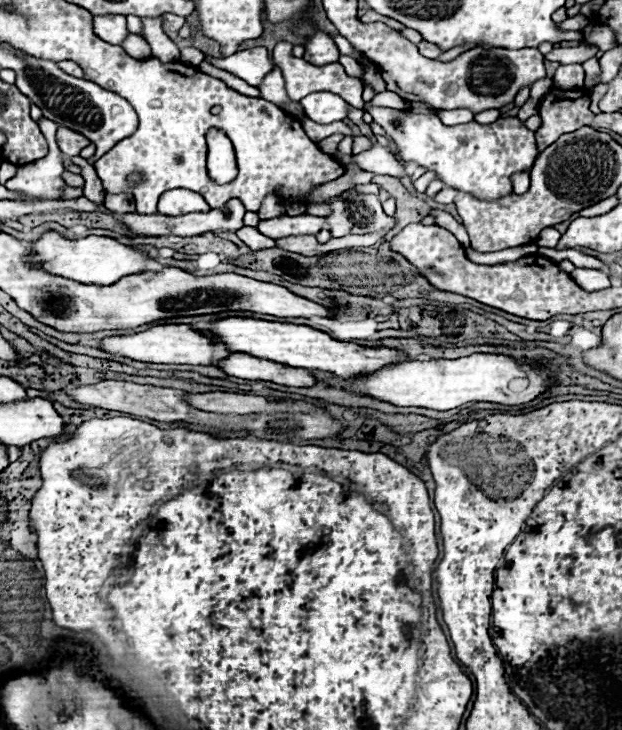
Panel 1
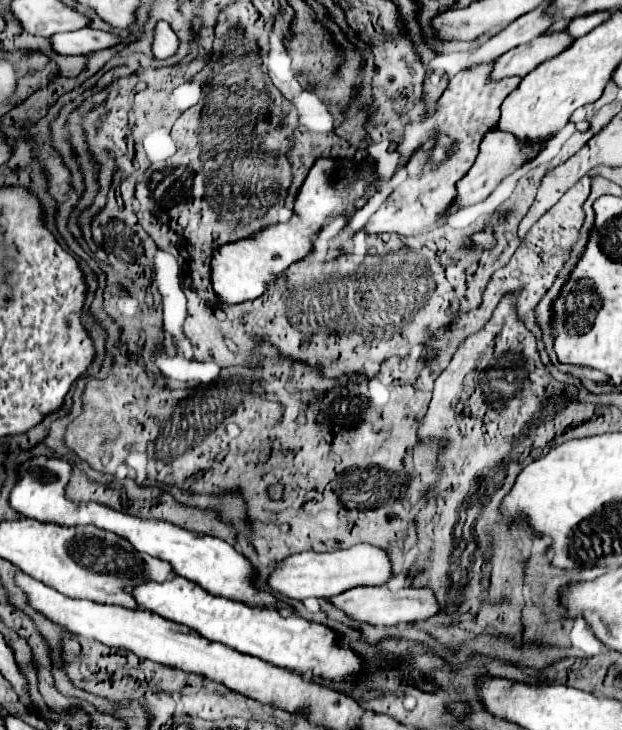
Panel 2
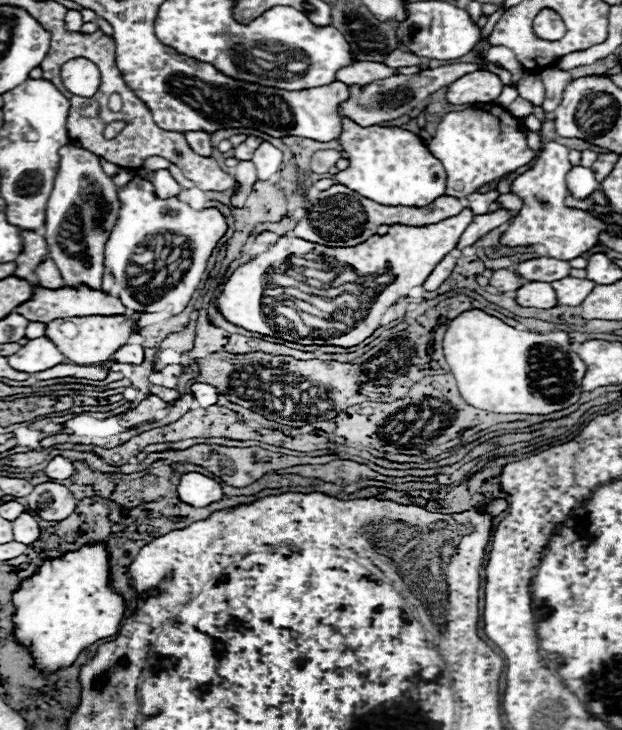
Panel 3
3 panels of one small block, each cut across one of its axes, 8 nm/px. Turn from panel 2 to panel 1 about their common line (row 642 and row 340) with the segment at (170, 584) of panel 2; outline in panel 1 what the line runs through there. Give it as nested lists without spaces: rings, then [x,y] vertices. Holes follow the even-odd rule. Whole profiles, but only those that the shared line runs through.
[[[224,318],[214,322],[210,332],[218,336],[232,352],[246,352],[256,358],[272,360],[292,368],[332,372],[338,378],[364,376],[364,374],[378,372],[390,364],[412,360],[410,356],[406,356],[396,348],[358,346],[354,342],[334,340],[322,330],[316,330],[310,326],[298,326],[298,324],[280,324],[280,322],[266,322],[266,320],[252,320],[252,318]]]

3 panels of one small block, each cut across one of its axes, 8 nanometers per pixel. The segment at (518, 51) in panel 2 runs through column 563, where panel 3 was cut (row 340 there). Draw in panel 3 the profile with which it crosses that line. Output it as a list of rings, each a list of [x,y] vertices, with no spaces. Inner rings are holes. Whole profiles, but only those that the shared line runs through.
[[[46,336],[30,340],[28,344],[24,344],[20,348],[20,352],[8,356],[8,362],[14,370],[28,372],[28,374],[54,368],[56,364],[62,364],[64,360],[66,360],[66,356]]]

